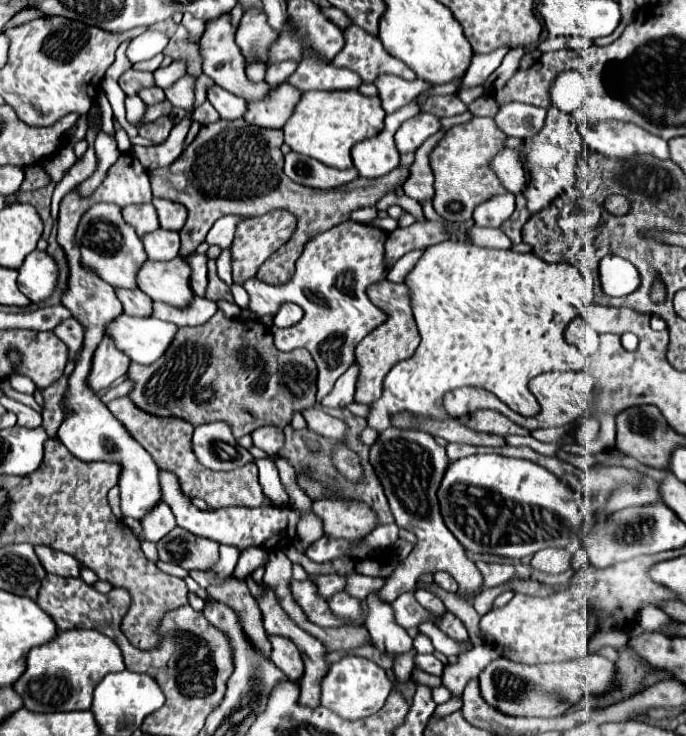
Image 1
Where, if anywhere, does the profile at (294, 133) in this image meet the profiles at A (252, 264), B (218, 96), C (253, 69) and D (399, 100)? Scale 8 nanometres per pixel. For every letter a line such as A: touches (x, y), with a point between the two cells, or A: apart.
A: apart
B: apart
C: apart
D: touches (380, 105)

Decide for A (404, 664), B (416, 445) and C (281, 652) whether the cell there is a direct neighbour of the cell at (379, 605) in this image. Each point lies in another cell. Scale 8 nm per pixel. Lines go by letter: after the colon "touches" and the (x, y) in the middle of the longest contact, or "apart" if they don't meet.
A: touches (404, 653)
B: touches (384, 596)
C: apart

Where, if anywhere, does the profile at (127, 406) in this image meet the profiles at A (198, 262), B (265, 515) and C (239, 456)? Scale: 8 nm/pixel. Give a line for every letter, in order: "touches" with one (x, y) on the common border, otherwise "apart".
A: apart
B: touches (178, 480)
C: touches (206, 466)

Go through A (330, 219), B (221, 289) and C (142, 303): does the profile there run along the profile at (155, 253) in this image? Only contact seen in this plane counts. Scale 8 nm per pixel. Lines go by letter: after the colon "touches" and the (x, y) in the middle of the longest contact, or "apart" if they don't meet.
A: touches (180, 242)
B: apart
C: apart

